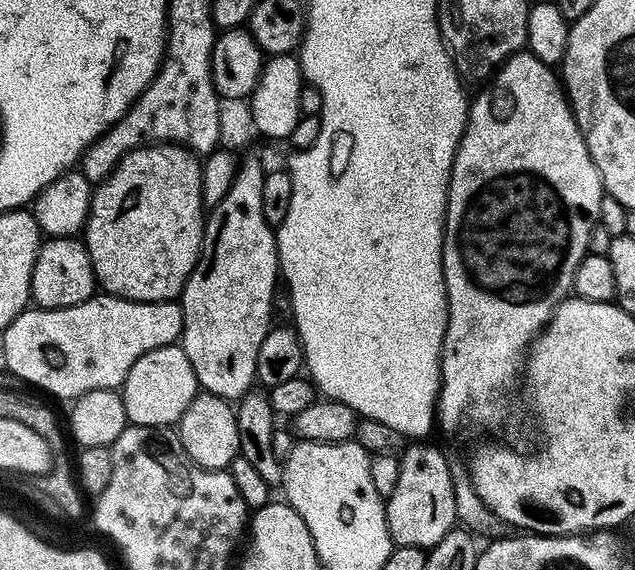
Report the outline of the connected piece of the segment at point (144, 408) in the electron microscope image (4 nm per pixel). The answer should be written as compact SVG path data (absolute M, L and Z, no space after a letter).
M175 343L148 351L148 355L140 355L140 359L136 359L128 371L120 392L129 424L170 427L181 419L188 403L192 403L192 399L198 396L200 386L192 371L192 363L188 363L188 355L181 344Z

